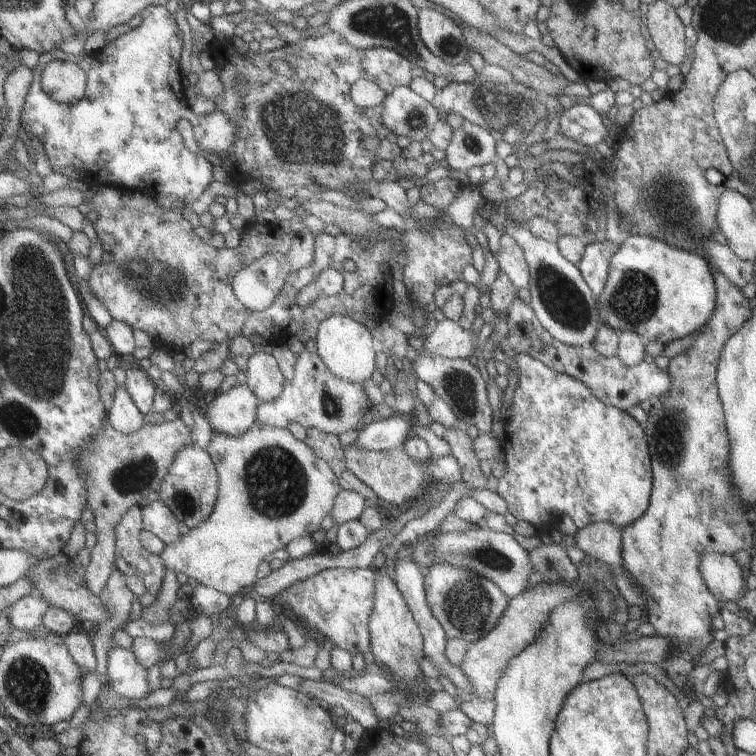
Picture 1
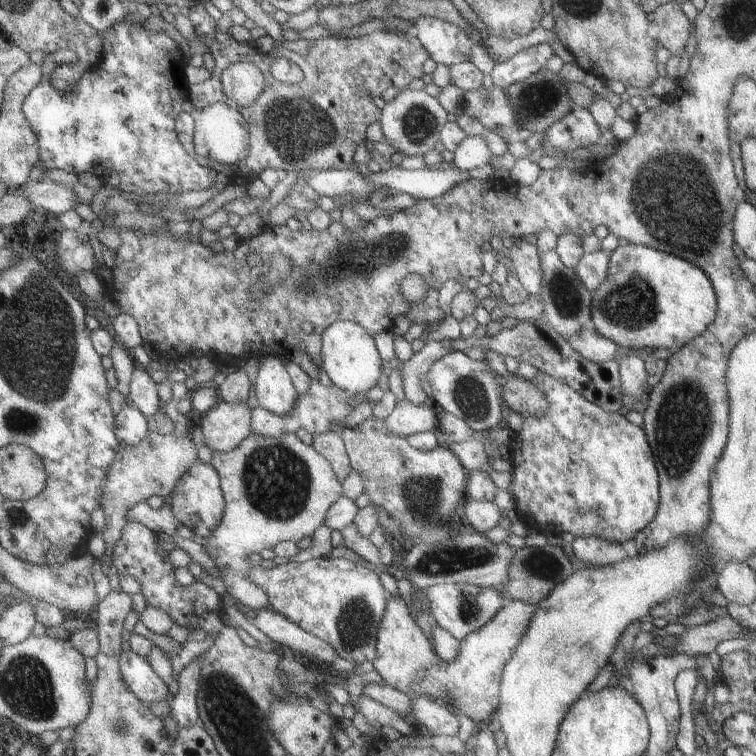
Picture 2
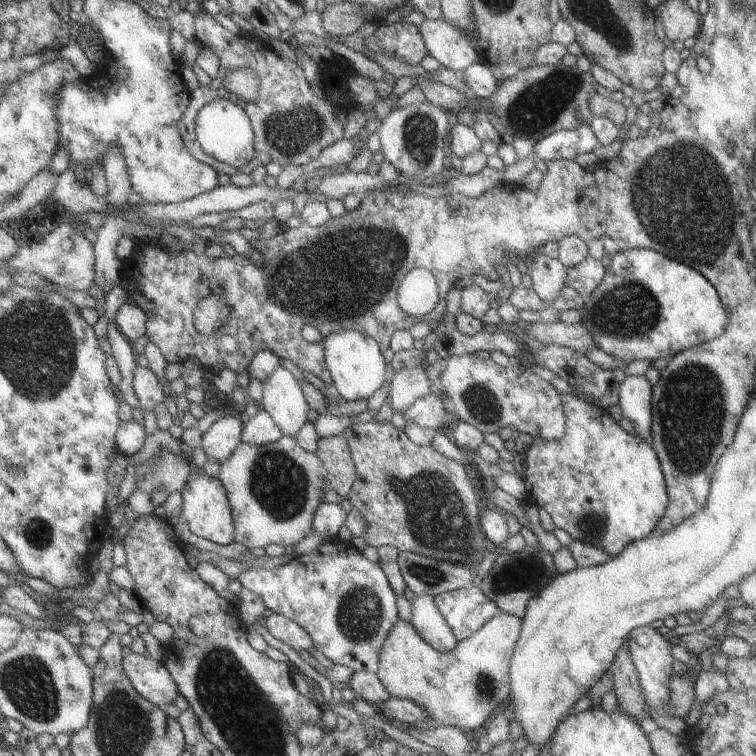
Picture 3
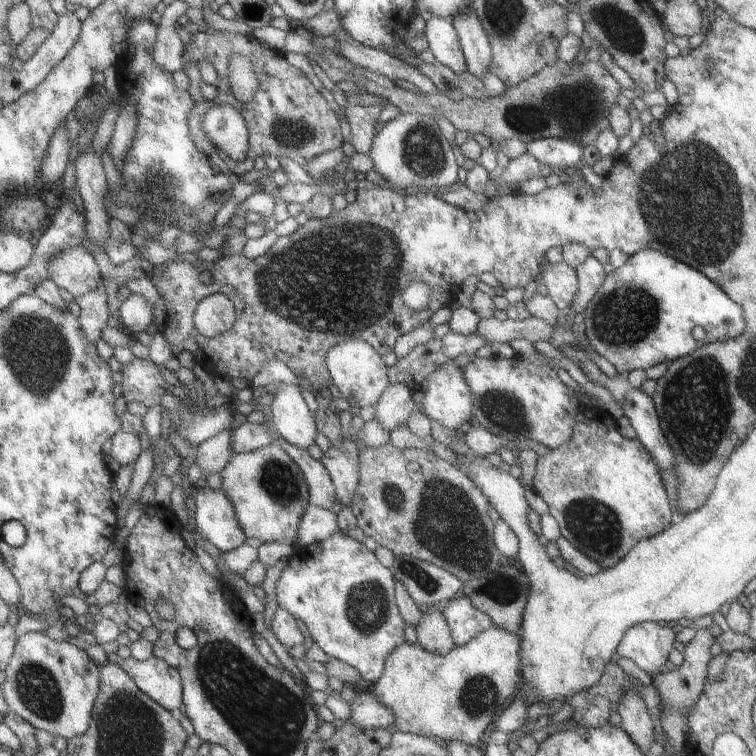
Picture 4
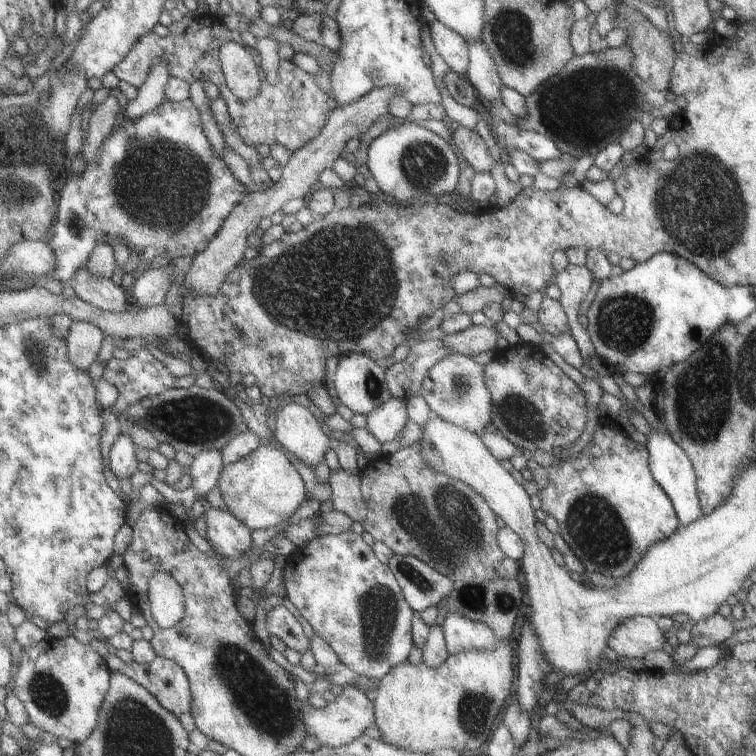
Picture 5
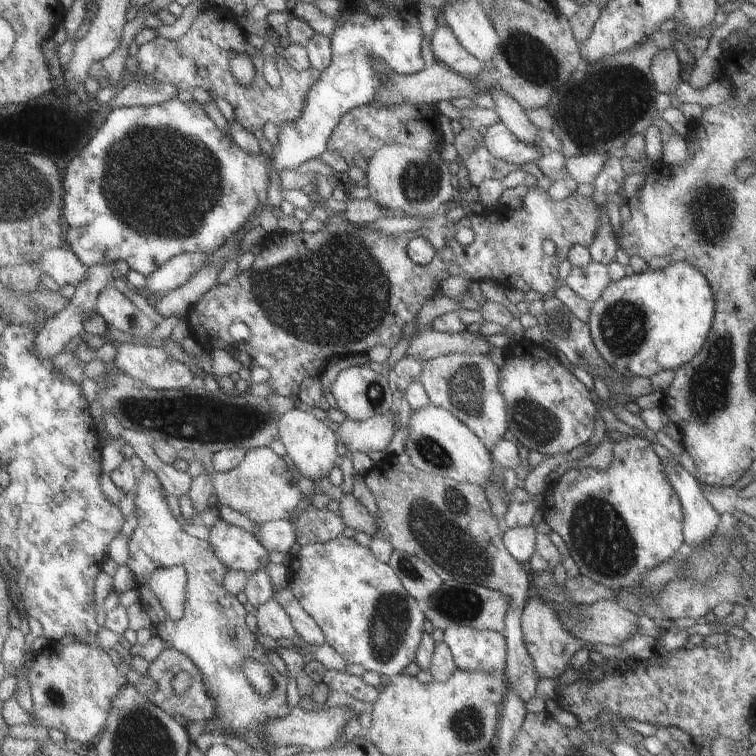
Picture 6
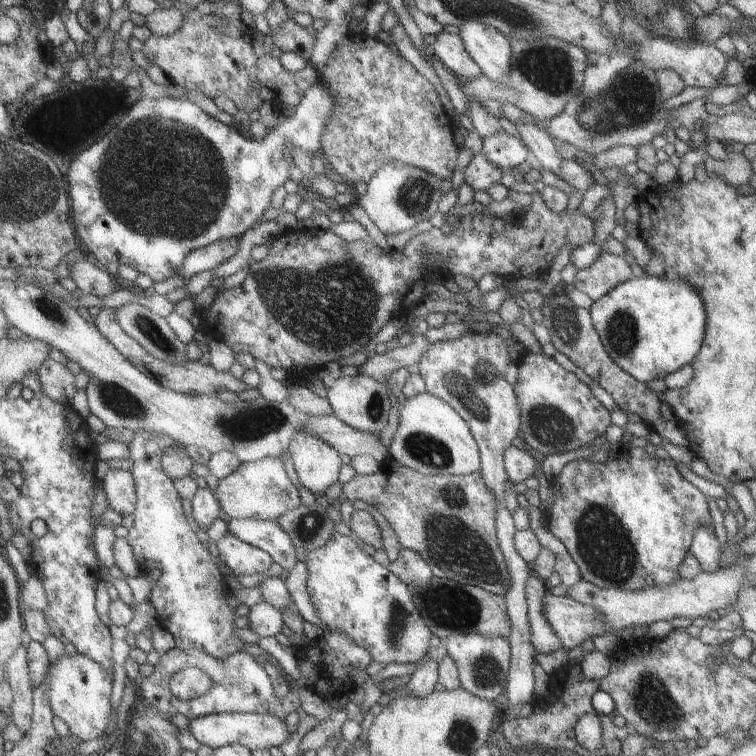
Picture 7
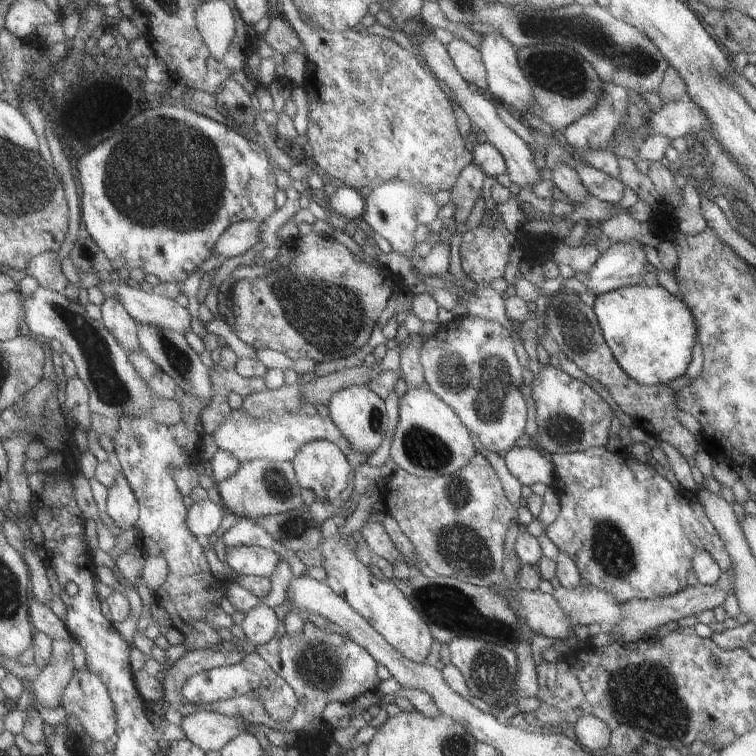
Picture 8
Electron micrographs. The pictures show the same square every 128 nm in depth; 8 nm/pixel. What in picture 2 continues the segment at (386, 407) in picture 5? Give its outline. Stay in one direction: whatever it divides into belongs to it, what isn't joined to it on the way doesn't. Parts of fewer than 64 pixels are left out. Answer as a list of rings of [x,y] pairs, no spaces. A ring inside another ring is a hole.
[[[429,340],[425,341],[423,348],[417,350],[400,370],[401,383],[403,386],[404,400],[417,404],[428,402],[420,383],[423,382],[422,375],[430,368],[430,365],[451,352],[451,340]]]

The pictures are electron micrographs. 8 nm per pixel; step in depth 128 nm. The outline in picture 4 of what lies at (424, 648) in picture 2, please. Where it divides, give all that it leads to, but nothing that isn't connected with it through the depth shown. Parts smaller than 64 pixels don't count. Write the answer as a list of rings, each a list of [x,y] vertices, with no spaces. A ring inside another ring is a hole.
[[[493,625],[442,655],[403,641],[385,656],[384,671],[369,689],[377,702],[391,710],[393,726],[399,732],[440,743],[455,738],[477,746],[490,733],[492,720],[518,691],[519,641],[515,633]]]

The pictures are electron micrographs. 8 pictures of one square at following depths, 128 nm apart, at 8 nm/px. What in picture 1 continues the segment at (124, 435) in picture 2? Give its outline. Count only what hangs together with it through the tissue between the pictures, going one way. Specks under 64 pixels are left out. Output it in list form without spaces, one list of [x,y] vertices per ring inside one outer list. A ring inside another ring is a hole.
[[[124,384],[116,389],[107,418],[110,424],[124,434],[135,433],[145,425],[145,416],[131,399]]]

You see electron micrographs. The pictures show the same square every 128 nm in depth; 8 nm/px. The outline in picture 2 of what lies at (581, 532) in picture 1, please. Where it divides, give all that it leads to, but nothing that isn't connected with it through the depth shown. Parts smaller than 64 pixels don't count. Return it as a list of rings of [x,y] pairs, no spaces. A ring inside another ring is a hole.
[[[593,536],[575,537],[571,542],[571,548],[574,557],[579,562],[591,564],[591,566],[615,564],[636,552],[635,546],[630,540],[617,544],[617,542],[609,542],[609,540],[593,538]]]

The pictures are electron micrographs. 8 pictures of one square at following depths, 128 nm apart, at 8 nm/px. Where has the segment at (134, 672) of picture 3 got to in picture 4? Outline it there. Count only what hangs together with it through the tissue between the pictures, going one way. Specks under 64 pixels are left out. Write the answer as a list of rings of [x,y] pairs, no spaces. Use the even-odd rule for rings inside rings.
[[[153,655],[149,660],[135,660],[132,656],[118,662],[136,680],[137,686],[171,712],[184,704],[184,684],[177,668]]]

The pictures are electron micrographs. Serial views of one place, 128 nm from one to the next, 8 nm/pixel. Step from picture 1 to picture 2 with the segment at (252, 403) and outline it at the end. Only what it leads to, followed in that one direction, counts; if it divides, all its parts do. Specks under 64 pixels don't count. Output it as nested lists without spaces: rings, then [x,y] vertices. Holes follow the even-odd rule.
[[[219,402],[202,418],[204,441],[213,452],[234,450],[251,433],[250,413],[246,404]]]

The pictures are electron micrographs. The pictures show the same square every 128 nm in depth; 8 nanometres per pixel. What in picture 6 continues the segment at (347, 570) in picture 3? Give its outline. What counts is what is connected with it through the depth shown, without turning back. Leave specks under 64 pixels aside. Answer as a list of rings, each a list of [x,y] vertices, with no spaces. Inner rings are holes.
[[[340,534],[324,543],[311,543],[300,546],[299,550],[297,550],[297,554],[292,555],[289,559],[289,566],[286,567],[286,575],[286,587],[289,588],[291,594],[295,596],[297,602],[299,602],[299,606],[303,608],[303,612],[305,612],[309,618],[313,619],[313,622],[321,629],[324,642],[331,646],[347,664],[361,664],[366,671],[375,672],[375,674],[379,674],[380,677],[386,679],[401,672],[409,662],[414,662],[413,657],[415,651],[417,650],[417,646],[419,646],[421,636],[423,636],[424,614],[419,610],[416,600],[405,592],[405,589],[401,586],[400,578],[395,576],[395,573],[387,566],[386,562],[382,563],[375,560],[375,557],[371,554],[367,546],[361,546],[361,544],[355,542],[352,537],[346,538]]]

